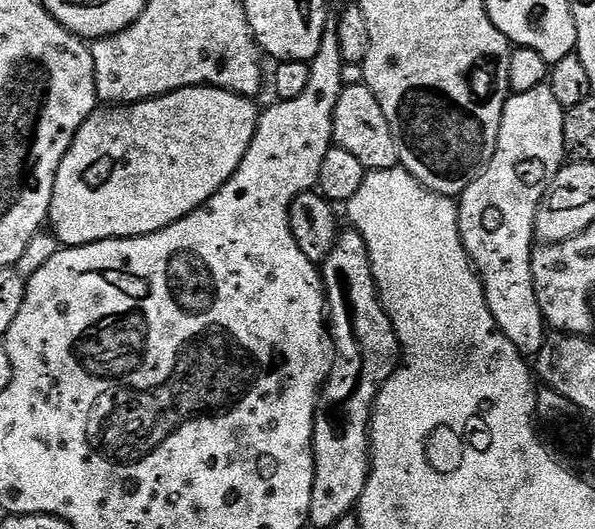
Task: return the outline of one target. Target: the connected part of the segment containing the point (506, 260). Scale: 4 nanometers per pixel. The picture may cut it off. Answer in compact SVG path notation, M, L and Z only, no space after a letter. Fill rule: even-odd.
M548 84L531 88L531 92L510 93L505 101L503 120L499 124L495 156L491 156L484 172L459 195L457 207L461 239L477 275L481 277L491 316L495 316L495 324L499 324L503 336L507 336L507 340L515 344L517 351L529 360L536 359L547 337L547 323L539 308L531 276L531 260L535 249L535 216L539 212L543 196L549 191L549 185L567 162L563 144L565 112L565 107L559 104L559 100L555 100L555 92L551 92Z

